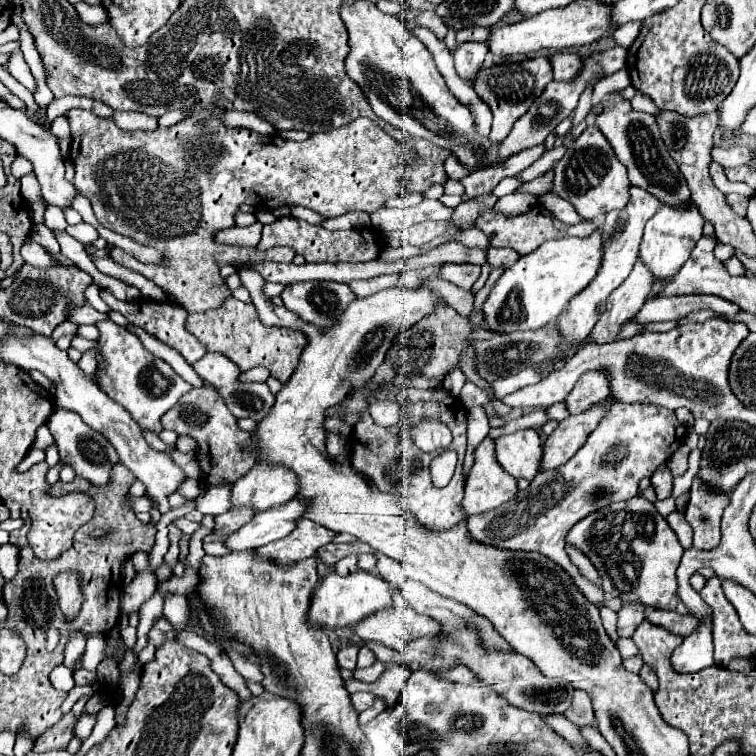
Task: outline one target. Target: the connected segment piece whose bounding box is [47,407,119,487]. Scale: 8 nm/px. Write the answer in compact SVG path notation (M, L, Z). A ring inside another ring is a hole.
M55 407L47 427L49 427L49 431L57 443L59 457L63 463L71 465L79 477L87 479L95 487L105 487L109 483L111 467L119 463L119 455L117 455L115 447L105 437L101 437L101 433L97 433L89 425L85 425L77 413L65 411L59 407Z

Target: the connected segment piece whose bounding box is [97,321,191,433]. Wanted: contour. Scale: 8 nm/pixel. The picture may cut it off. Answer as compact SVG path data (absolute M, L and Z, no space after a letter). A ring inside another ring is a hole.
M101 321L97 323L101 331L101 353L105 357L105 367L97 369L99 387L119 405L123 405L131 417L139 423L139 427L149 429L153 433L159 433L161 417L167 409L171 409L179 397L191 389L187 381L177 377L177 373L159 357L151 355L139 341L137 335L121 329L119 325L113 325L113 321Z

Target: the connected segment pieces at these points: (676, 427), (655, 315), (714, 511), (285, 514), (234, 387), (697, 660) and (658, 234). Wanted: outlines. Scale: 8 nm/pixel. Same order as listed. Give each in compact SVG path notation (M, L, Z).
M617 403L611 407L603 419L599 421L597 429L587 437L585 445L561 467L551 469L549 473L539 473L531 485L517 493L513 501L507 501L501 505L501 523L467 523L467 533L473 541L483 545L493 545L497 549L511 549L511 551L537 551L557 565L563 565L567 561L567 555L563 551L565 547L565 535L567 531L585 519L589 513L599 511L611 503L625 501L637 495L637 485L643 477L651 477L651 473L665 463L679 445L685 443L685 427L677 421L675 413L657 407L657 405L645 405L645 403Z
M681 295L681 297L657 297L657 301L645 301L641 313L635 317L639 323L649 321L677 321L687 317L695 309L713 309L721 315L733 317L737 315L737 305L729 305L729 301L713 297L713 295Z
M693 481L691 499L685 511L687 523L693 527L693 547L695 549L715 549L721 539L719 523L729 495L713 493L703 481Z
M295 497L285 505L271 509L269 513L257 513L247 525L231 533L223 541L223 545L229 551L247 551L283 539L295 529L297 519L301 519L301 513L303 513L303 501Z
M207 353L193 365L193 369L197 371L199 377L203 377L205 383L211 383L215 387L217 395L223 397L225 405L235 417L249 417L253 421L261 421L273 407L273 393L269 391L269 387L265 383L241 383L239 381L241 369L221 353Z
M701 617L699 621L701 629L695 629L689 637L685 637L683 643L672 653L671 663L679 673L695 673L715 663L712 617Z
M663 205L647 221L645 235L643 235L641 249L639 249L639 259L647 265L647 269L653 275L649 299L657 297L663 291L663 285L669 283L679 273L679 269L685 265L695 243L701 239L701 229L703 229L703 217L695 209L695 205L689 205L689 209L669 209L667 205Z

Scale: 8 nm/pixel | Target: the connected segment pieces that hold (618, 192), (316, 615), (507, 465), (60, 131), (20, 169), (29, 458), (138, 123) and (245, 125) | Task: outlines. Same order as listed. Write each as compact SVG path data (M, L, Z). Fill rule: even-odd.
M587 127L565 151L563 159L553 167L551 191L569 201L581 219L595 219L613 209L623 209L629 203L629 179L627 169L613 153L613 147L605 141L605 135L597 127Z
M331 571L317 589L311 593L311 605L309 605L309 625L323 631L335 631L339 627L353 627L357 621L363 621L369 617L369 613L381 611L383 607L389 607L393 599L393 589L387 581L383 581L375 573L357 571L349 577L341 577L335 571Z
M535 429L515 431L495 439L497 463L515 479L533 479L541 463L541 437Z
M61 115L61 117L55 119L55 123L53 123L53 127L51 127L51 133L53 133L53 135L57 137L57 141L59 141L59 149L61 149L63 161L67 161L67 159L69 159L69 123L67 123L65 115Z
M17 155L15 163L13 163L13 167L11 167L11 173L13 173L17 179L21 179L23 175L27 175L27 173L31 173L31 171L33 171L31 161L27 161L25 157L19 157L19 155Z
M31 448L28 454L26 455L25 459L18 465L17 471L24 472L29 469L32 464L39 463L44 461L45 454L44 450L39 450L36 448Z
M114 111L113 120L118 127L125 131L153 131L158 126L156 117L132 111Z
M227 111L223 123L227 125L227 129L251 129L261 135L275 135L275 129L267 121L261 121L261 117L257 117L255 113Z

